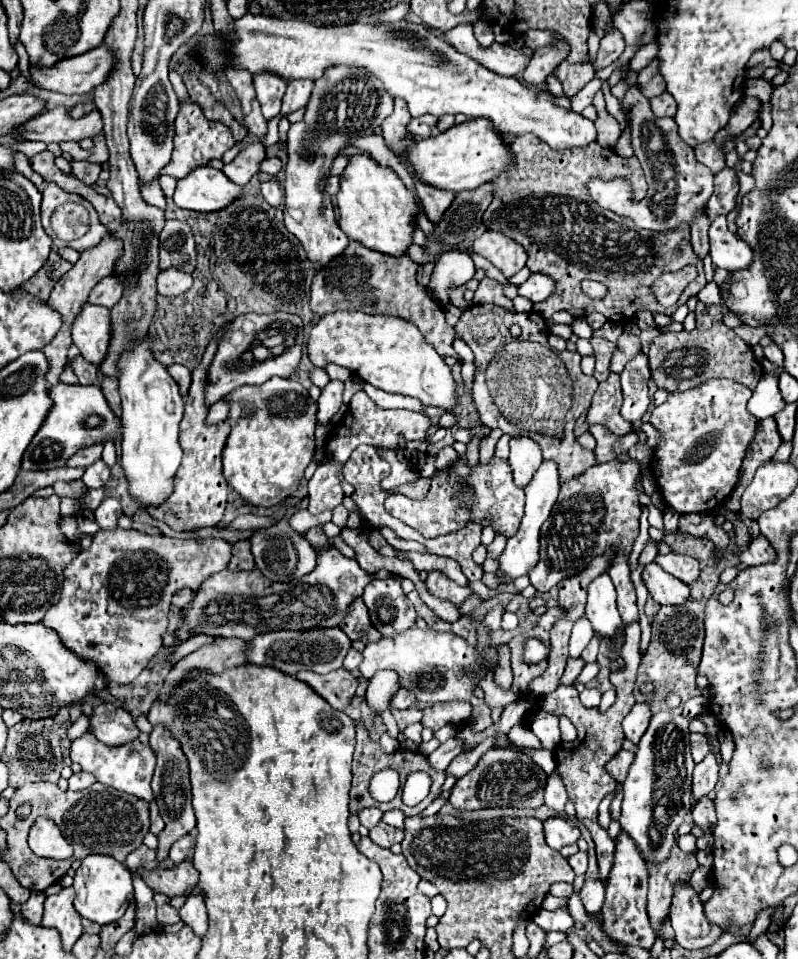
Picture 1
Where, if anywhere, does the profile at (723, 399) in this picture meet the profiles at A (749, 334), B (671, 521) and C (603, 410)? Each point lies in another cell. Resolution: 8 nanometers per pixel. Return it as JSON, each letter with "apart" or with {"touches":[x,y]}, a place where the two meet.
{"A":"apart","B":{"touches":[674,510]},"C":"apart"}

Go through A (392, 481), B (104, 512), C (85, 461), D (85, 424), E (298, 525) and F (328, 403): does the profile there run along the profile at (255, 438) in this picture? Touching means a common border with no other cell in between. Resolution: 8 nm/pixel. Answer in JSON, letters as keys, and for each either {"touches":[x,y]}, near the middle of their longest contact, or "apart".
{"A":"apart","B":"apart","C":"apart","D":"apart","E":"apart","F":{"touches":[316,412]}}

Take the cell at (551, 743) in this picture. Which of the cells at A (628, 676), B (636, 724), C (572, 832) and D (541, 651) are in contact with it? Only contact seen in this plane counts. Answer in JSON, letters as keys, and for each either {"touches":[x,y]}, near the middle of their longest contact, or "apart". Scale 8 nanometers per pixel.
{"A":{"touches":[547,712]},"B":"apart","C":"apart","D":"apart"}

